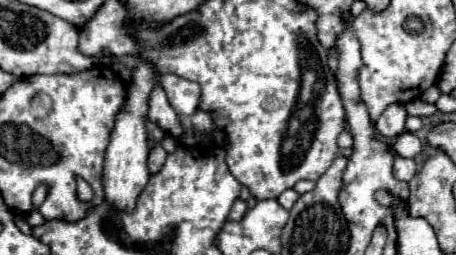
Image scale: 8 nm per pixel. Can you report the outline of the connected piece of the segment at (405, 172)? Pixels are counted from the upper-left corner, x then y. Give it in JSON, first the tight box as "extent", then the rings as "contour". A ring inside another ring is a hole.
{"extent":[394,155,416,181],"contour":[[[396,155],[394,161],[394,177],[400,181],[410,181],[412,175],[416,175],[416,163],[412,159],[404,159]]]}

